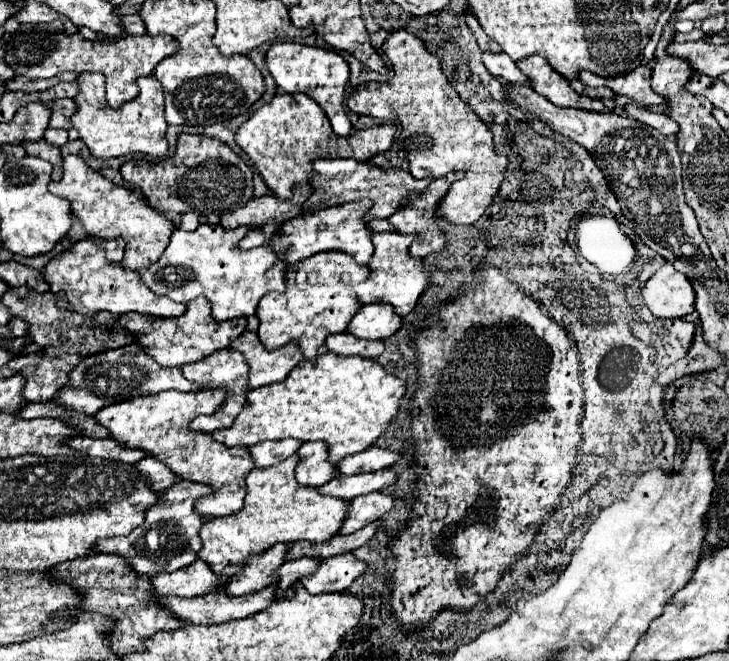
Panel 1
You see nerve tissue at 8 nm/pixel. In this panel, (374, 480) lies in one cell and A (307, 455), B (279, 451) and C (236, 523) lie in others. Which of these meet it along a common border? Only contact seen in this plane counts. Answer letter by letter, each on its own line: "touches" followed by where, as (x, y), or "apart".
A: touches (327, 481)
B: apart
C: touches (331, 495)

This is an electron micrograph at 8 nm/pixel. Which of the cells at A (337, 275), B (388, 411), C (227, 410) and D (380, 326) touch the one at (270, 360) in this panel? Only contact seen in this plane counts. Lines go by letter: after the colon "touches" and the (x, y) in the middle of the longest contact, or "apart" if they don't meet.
A: touches (279, 347)
B: touches (277, 381)
C: touches (244, 361)
D: apart

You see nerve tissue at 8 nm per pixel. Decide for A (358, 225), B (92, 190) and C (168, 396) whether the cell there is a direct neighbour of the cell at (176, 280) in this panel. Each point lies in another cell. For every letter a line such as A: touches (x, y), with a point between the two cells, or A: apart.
A: touches (276, 254)
B: touches (162, 252)
C: apart

